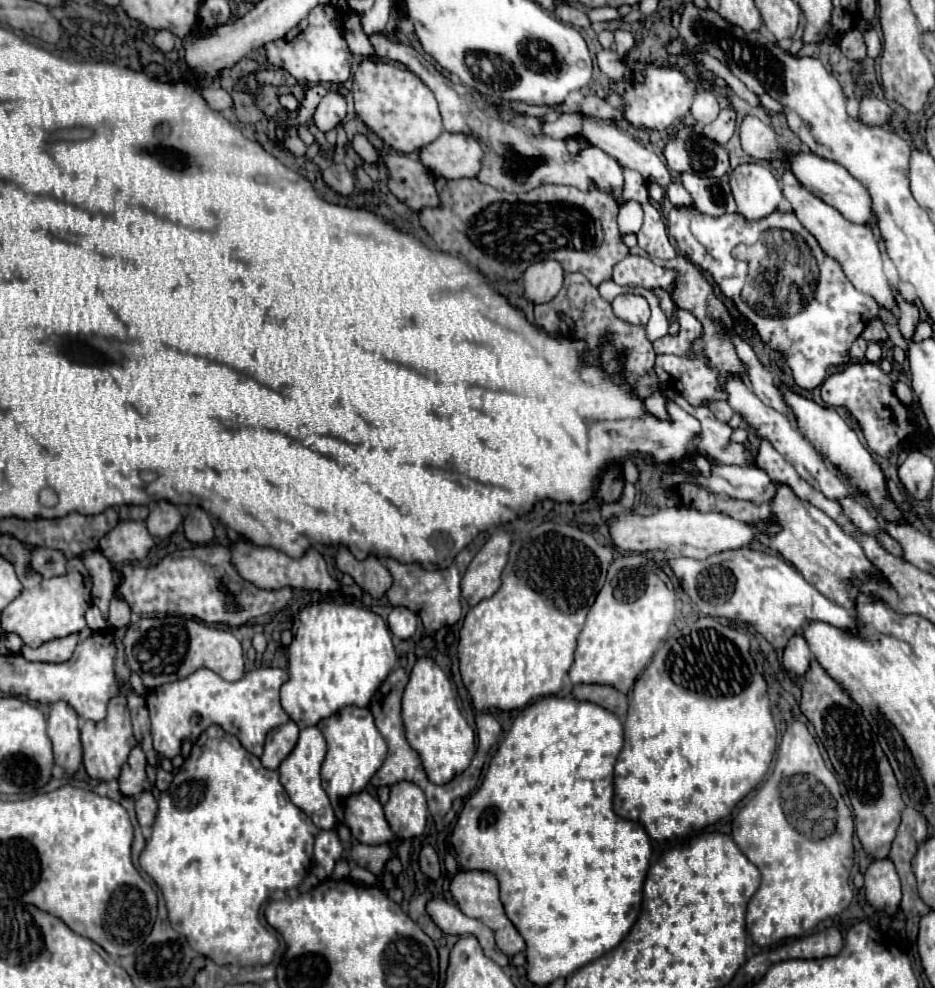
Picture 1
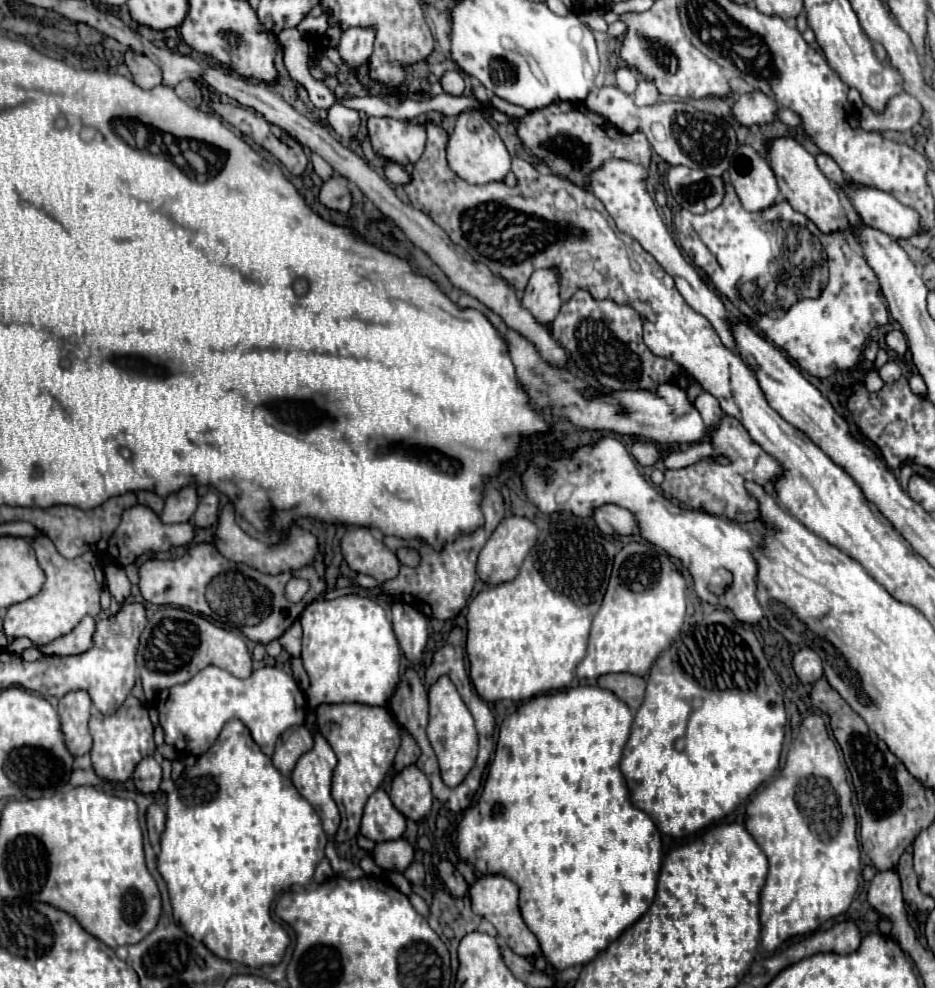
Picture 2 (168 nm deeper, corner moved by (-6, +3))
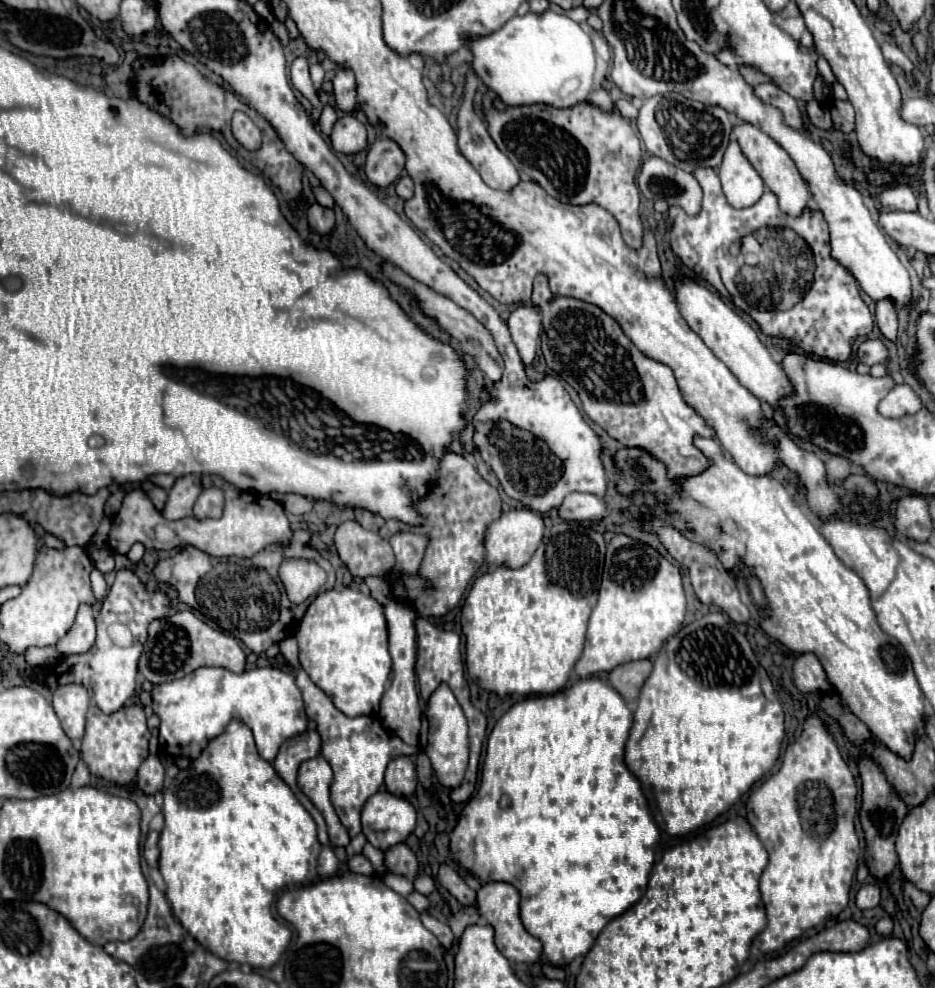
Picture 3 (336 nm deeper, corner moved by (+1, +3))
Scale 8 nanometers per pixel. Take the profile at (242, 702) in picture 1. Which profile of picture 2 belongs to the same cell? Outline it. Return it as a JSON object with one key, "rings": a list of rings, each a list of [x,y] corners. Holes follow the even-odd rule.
{"rings":[[[206,667],[202,671],[198,671],[188,683],[182,685],[174,685],[170,689],[170,695],[166,699],[164,705],[164,715],[160,717],[160,725],[164,729],[164,741],[168,745],[174,745],[178,751],[186,751],[190,749],[192,755],[202,755],[208,751],[208,747],[216,741],[220,729],[226,725],[226,721],[230,719],[240,719],[248,729],[250,735],[254,737],[256,745],[266,753],[272,755],[274,751],[274,743],[280,737],[282,731],[286,731],[288,727],[294,725],[302,725],[306,717],[306,699],[302,689],[298,687],[298,683],[294,681],[294,677],[290,673],[286,673],[280,667],[262,667],[252,671],[252,675],[248,679],[238,679],[234,675],[230,675],[228,671],[220,669],[220,667]]]}

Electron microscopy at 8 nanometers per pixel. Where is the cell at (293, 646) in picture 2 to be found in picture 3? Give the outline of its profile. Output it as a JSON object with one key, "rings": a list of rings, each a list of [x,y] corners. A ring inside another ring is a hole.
{"rings":[[[287,637],[285,641],[279,643],[281,653],[285,655],[285,659],[297,669],[297,687],[303,693],[303,701],[305,701],[305,709],[309,719],[313,719],[317,723],[317,731],[321,735],[323,747],[321,747],[321,755],[329,761],[331,769],[333,769],[333,785],[331,785],[331,803],[341,819],[341,823],[347,827],[351,837],[357,837],[361,833],[361,809],[365,805],[365,801],[379,791],[379,787],[383,785],[383,773],[385,767],[391,759],[395,759],[397,755],[417,755],[419,747],[411,747],[399,739],[395,739],[395,735],[391,735],[377,717],[371,715],[361,715],[361,717],[347,717],[343,715],[333,703],[331,699],[309,679],[309,675],[301,669],[299,659],[297,659],[297,641],[295,637]]]}

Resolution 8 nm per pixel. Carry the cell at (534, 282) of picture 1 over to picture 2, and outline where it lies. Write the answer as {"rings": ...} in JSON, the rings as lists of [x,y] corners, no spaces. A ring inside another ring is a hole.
{"rings":[[[554,269],[534,271],[524,291],[522,305],[530,309],[540,323],[552,323],[562,305],[560,275]]]}

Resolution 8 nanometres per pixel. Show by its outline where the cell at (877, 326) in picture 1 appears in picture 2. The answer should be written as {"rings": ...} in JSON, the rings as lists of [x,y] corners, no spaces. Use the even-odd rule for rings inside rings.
{"rings":[[[890,331],[890,333],[886,333],[886,345],[892,351],[898,351],[900,355],[904,355],[908,351],[908,345],[906,345],[906,339],[904,339],[902,331]]]}

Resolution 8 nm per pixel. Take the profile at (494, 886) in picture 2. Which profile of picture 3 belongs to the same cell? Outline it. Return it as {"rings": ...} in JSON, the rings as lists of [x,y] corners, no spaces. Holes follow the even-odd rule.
{"rings":[[[487,883],[477,891],[479,913],[495,929],[495,945],[511,963],[535,963],[541,957],[543,943],[529,935],[519,917],[519,891],[509,883]]]}

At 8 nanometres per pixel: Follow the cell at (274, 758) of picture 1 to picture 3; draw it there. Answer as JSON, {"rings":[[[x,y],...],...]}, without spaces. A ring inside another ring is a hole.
{"rings":[[[305,731],[303,735],[297,735],[289,741],[285,741],[279,749],[277,759],[273,761],[275,771],[279,773],[279,777],[295,791],[295,779],[297,779],[297,769],[303,761],[313,759],[321,753],[321,737],[317,731]]]}

